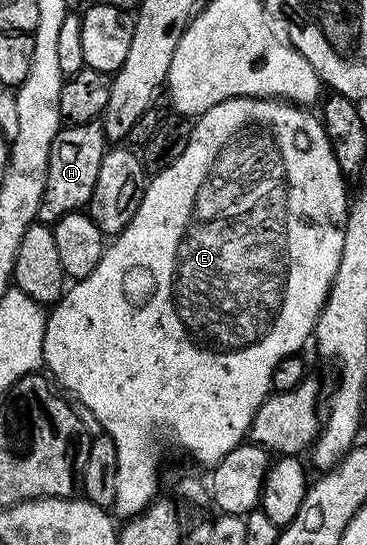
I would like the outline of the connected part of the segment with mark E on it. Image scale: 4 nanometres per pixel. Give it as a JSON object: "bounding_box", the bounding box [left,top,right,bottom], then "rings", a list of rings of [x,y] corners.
{"bounding_box":[42,97,348,519],"rings":[[[237,97],[236,99],[228,99],[227,101],[216,103],[216,107],[212,107],[207,113],[201,114],[201,116],[194,121],[192,139],[188,143],[188,147],[184,147],[184,155],[180,155],[180,159],[176,159],[176,163],[172,163],[167,169],[157,170],[157,172],[149,178],[146,190],[144,191],[144,199],[140,203],[140,207],[136,207],[136,215],[132,215],[132,223],[128,223],[128,227],[124,227],[124,231],[117,234],[117,236],[111,240],[114,241],[111,245],[109,242],[109,244],[103,248],[100,263],[96,263],[96,271],[92,271],[92,275],[75,280],[73,284],[63,292],[57,305],[49,310],[46,318],[46,330],[44,331],[44,351],[42,352],[45,368],[47,370],[50,368],[51,374],[49,373],[49,376],[53,378],[77,404],[88,407],[88,411],[92,411],[92,415],[96,415],[97,422],[100,423],[102,432],[110,436],[112,443],[116,443],[116,491],[114,492],[114,504],[112,509],[119,518],[121,518],[120,516],[122,516],[122,519],[135,517],[137,513],[145,511],[145,509],[149,507],[151,501],[159,496],[158,464],[162,461],[162,445],[158,440],[160,440],[165,433],[167,433],[184,452],[191,453],[200,464],[206,465],[206,467],[213,467],[216,463],[220,463],[220,459],[224,459],[224,455],[228,455],[228,451],[232,451],[236,446],[243,444],[243,442],[247,440],[252,419],[256,415],[256,411],[260,411],[260,403],[264,403],[264,399],[270,396],[272,392],[273,371],[275,371],[277,364],[280,363],[281,360],[284,360],[285,357],[301,354],[303,352],[302,348],[308,345],[308,342],[314,336],[314,324],[318,321],[318,316],[324,307],[328,291],[332,287],[332,279],[340,267],[340,255],[347,252],[348,249],[347,245],[344,243],[346,218],[348,216],[348,196],[346,197],[346,185],[348,185],[348,181],[347,178],[342,175],[340,163],[336,163],[336,155],[328,143],[328,135],[324,131],[321,120],[319,120],[315,114],[313,117],[310,112],[311,110],[309,108],[273,97]]]}

